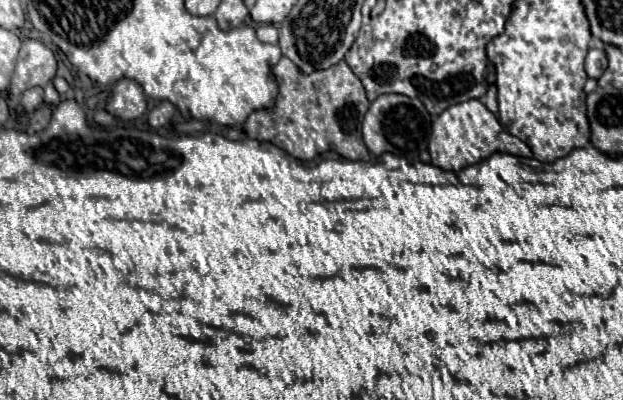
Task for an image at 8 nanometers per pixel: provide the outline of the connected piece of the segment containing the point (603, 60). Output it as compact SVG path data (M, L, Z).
M593 48L585 60L585 72L589 78L599 78L607 68L607 54L603 48Z

